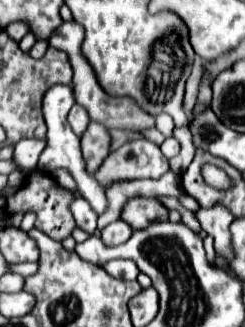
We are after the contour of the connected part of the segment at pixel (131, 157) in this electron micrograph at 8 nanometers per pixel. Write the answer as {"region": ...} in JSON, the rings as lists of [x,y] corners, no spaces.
{"region":[[[145,137],[125,143],[117,151],[109,153],[103,165],[97,169],[97,183],[107,189],[113,181],[129,179],[157,179],[169,171],[169,161],[161,153],[159,145]]]}

